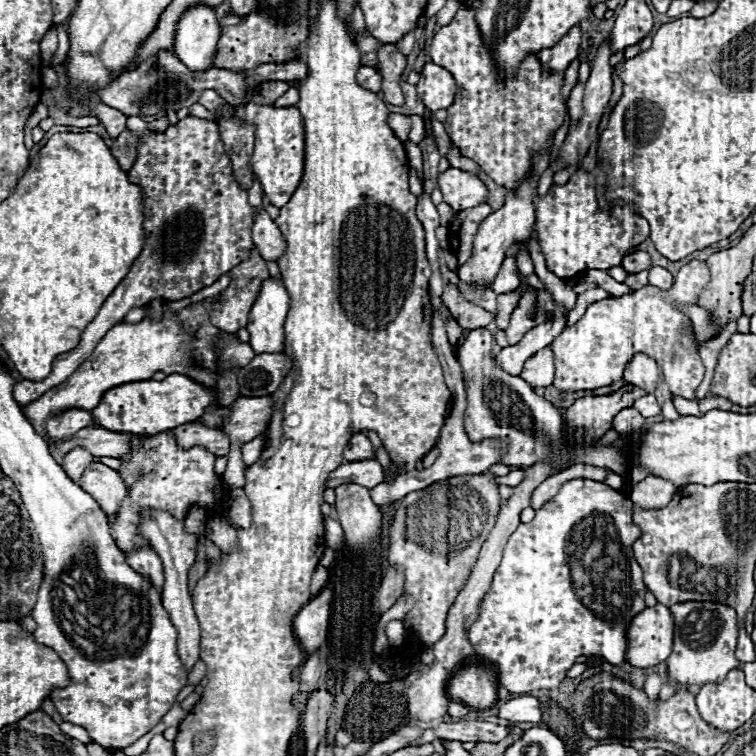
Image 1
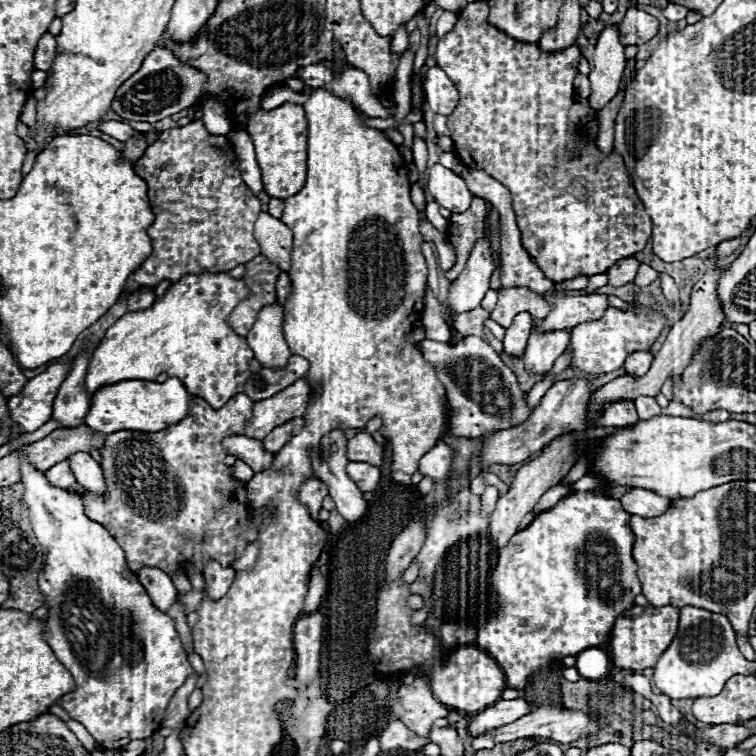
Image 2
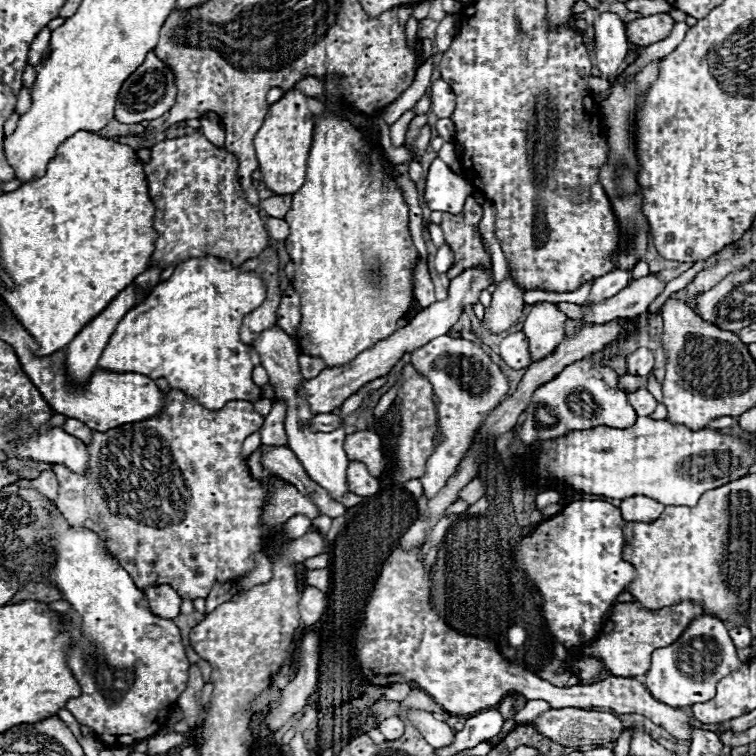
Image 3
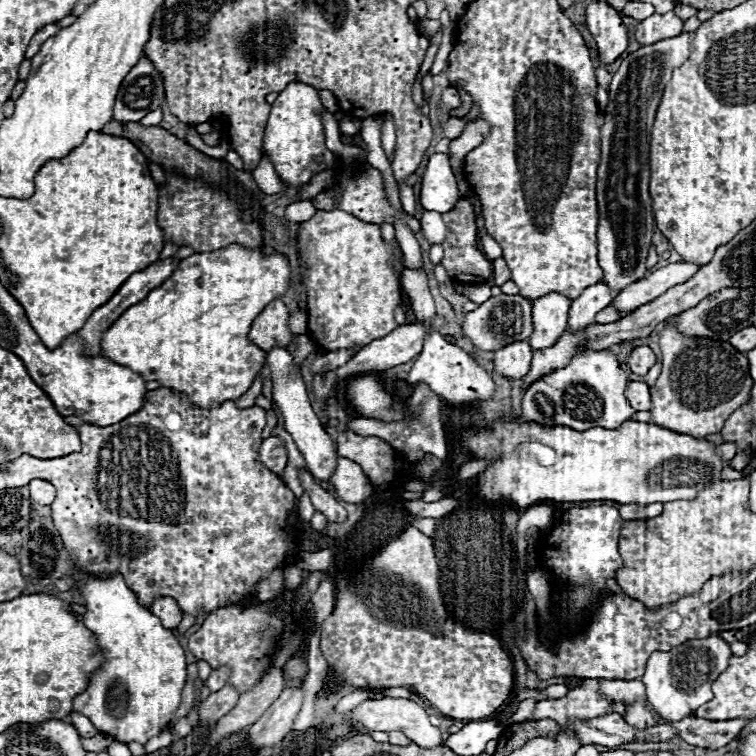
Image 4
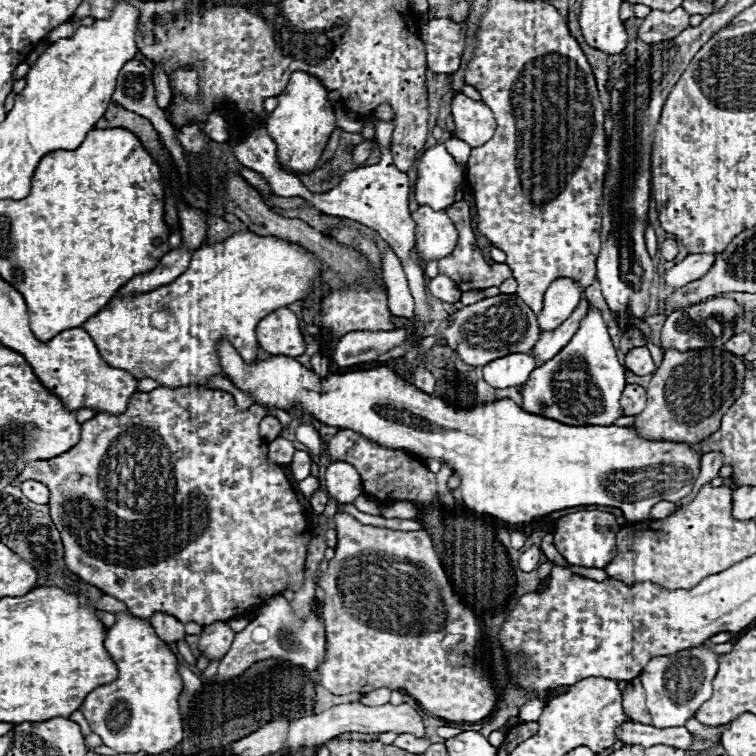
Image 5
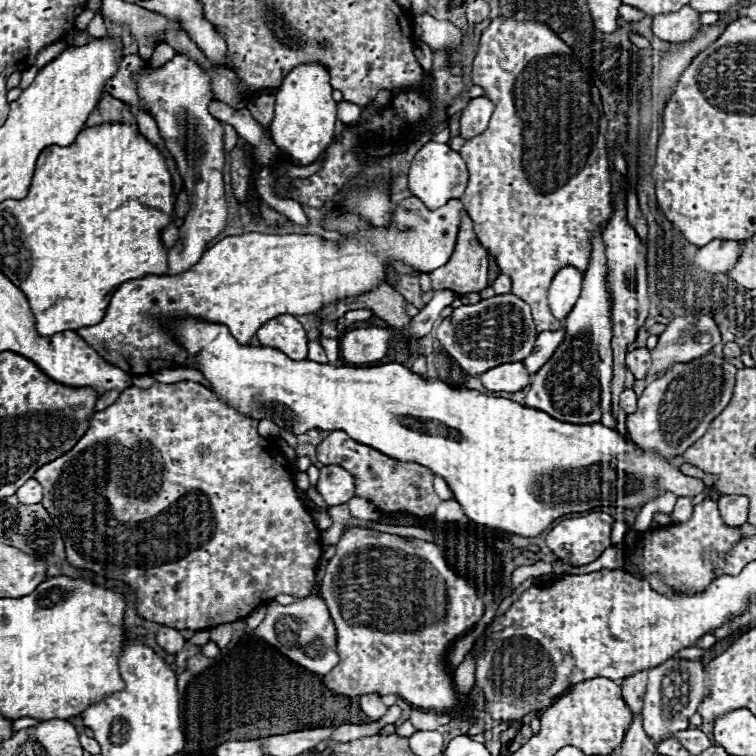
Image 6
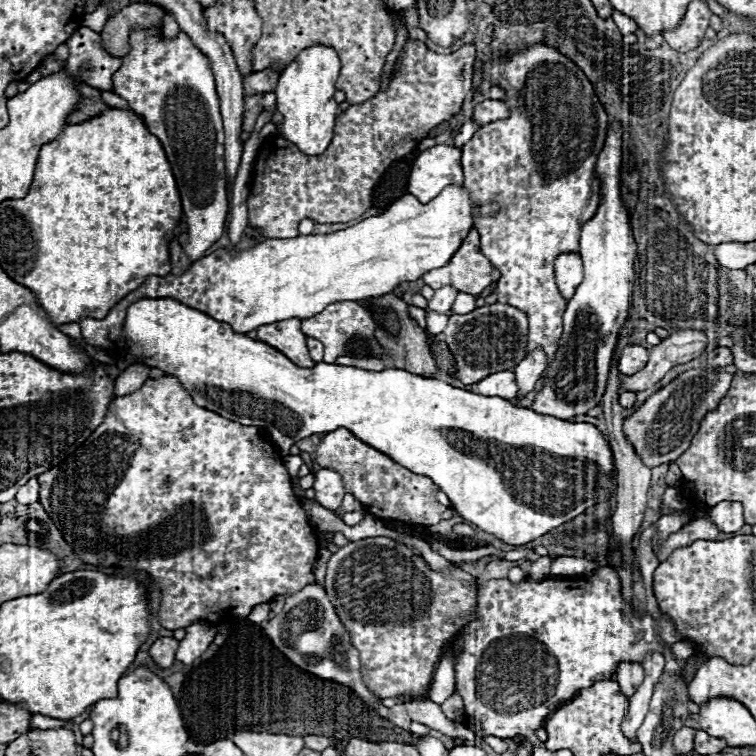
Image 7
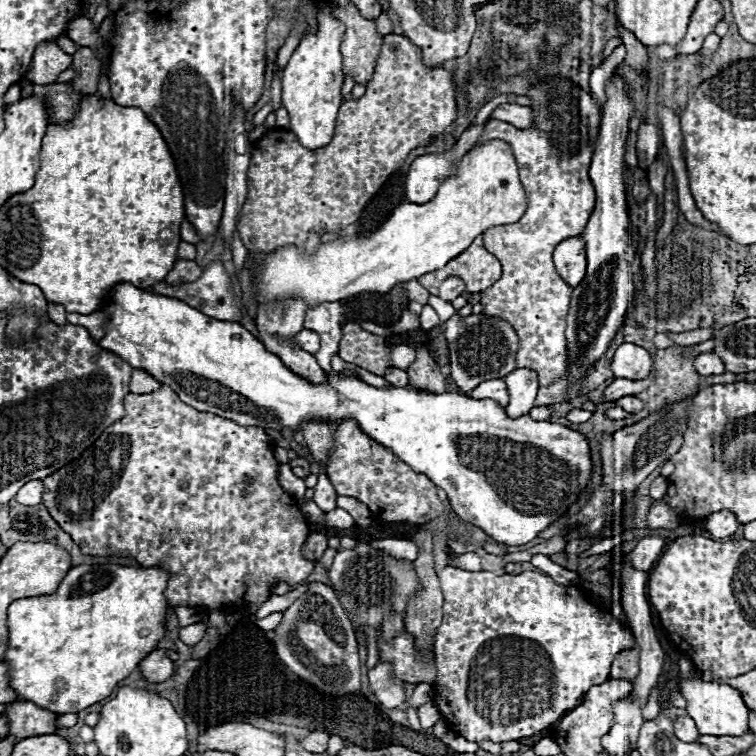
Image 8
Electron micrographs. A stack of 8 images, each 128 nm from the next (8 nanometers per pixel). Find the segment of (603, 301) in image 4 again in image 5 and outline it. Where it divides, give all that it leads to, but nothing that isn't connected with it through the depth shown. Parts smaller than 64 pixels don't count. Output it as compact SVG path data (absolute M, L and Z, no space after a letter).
M582 296L576 310L570 314L570 318L562 326L558 326L558 330L540 334L540 340L534 346L534 352L536 352L534 356L538 362L546 362L546 360L554 358L554 354L558 354L558 350L562 350L562 346L566 346L570 342L570 338L580 328L580 320L588 314L588 306L590 304L588 304L586 296Z

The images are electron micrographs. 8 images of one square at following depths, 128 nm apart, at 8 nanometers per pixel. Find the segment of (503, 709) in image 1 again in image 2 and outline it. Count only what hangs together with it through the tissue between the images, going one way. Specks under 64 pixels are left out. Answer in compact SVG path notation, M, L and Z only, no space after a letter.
M514 698L514 700L498 700L494 706L488 706L484 712L476 714L468 726L470 734L480 734L488 728L502 726L506 722L514 722L526 714L530 714L532 708L524 698Z

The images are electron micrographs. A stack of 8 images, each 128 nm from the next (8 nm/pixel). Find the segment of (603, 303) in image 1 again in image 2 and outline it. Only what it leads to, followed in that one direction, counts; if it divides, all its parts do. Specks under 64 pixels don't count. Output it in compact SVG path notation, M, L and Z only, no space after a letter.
M628 304L630 310L620 308L606 308L602 318L582 322L572 328L570 332L570 368L580 370L588 378L598 378L602 374L618 370L626 356L640 350L650 350L652 344L658 340L664 328L668 328L668 318L660 310L646 310L636 304Z

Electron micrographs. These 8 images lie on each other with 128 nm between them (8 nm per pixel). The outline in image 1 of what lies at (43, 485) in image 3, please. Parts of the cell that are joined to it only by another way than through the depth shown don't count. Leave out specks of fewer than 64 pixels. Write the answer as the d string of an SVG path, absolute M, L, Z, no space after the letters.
M72 448L66 456L64 456L64 464L62 468L66 470L66 474L78 482L78 478L82 476L82 472L90 466L90 462L94 462L94 456L86 450L86 448Z

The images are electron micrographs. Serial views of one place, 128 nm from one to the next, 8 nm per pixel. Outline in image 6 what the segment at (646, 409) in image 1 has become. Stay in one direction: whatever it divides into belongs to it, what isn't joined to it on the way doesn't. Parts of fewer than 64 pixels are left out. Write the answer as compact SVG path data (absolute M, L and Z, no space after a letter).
M624 388L624 392L620 394L620 406L624 410L624 414L632 414L636 410L636 392L632 388Z

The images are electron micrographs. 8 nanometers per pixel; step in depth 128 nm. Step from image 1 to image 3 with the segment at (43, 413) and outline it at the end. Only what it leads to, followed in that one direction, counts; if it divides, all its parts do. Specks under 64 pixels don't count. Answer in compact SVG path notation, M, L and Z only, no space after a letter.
M208 256L208 258L190 258L190 260L182 262L166 282L160 282L140 304L136 304L132 310L126 312L126 316L118 322L114 334L110 336L110 340L108 340L108 344L106 344L106 348L104 348L102 356L100 356L100 360L98 360L96 370L118 372L118 374L124 374L124 372L138 372L138 374L144 374L144 376L148 376L148 378L152 378L152 380L156 380L156 378L166 378L168 384L170 384L170 388L182 390L184 394L196 398L196 400L198 400L202 406L206 406L208 410L220 410L220 408L222 408L226 402L230 402L230 400L256 402L256 400L260 400L260 386L256 386L256 384L252 382L252 368L260 364L260 356L258 356L258 352L256 352L252 346L244 344L238 334L240 334L240 326L242 326L244 314L248 314L250 310L254 310L254 306L260 306L260 304L264 302L264 298L266 298L266 286L264 286L264 282L262 282L254 272L238 272L236 266L232 266L232 264L228 264L228 262L222 262L222 260L218 260L218 258L210 258L210 256Z

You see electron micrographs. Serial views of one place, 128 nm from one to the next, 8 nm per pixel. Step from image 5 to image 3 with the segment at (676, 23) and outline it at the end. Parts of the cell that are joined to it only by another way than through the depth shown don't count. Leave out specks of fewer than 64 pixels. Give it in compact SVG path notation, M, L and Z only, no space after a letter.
M656 14L656 16L644 16L636 18L626 24L626 36L630 44L648 46L658 40L664 40L674 26L674 20L670 14Z

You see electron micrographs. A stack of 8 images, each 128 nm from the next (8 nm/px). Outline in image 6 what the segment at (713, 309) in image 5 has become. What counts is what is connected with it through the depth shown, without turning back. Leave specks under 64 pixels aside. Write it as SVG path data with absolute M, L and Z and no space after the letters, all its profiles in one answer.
M698 312L698 314L684 314L676 316L670 324L666 324L666 330L658 336L656 348L652 348L652 368L648 374L658 374L666 368L670 368L674 362L688 362L690 358L698 358L706 352L710 352L716 344L720 344L720 330L714 322L710 312Z

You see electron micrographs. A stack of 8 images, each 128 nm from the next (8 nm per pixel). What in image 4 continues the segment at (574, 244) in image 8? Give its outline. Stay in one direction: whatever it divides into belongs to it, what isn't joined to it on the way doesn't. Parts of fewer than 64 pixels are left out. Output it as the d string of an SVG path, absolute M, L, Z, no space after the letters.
M546 294L532 302L532 326L534 332L528 338L532 350L544 350L554 346L554 342L568 328L570 298L560 294Z

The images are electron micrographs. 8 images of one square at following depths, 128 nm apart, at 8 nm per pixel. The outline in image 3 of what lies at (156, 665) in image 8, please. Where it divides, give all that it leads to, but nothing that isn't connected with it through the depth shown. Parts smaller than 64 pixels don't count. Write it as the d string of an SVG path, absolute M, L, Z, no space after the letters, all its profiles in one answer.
M154 584L148 586L146 590L146 598L150 602L150 610L162 618L176 618L180 614L180 602L182 598L178 596L178 592L168 586L168 584Z

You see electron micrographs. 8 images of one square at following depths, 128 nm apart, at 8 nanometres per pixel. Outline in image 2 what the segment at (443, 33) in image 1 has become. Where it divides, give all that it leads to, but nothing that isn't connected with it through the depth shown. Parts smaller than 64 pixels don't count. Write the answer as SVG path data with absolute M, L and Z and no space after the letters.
M470 2L460 14L458 14L458 22L454 24L454 28L438 40L436 44L436 52L434 52L434 58L436 58L436 64L450 76L450 80L456 84L458 92L460 92L460 100L458 100L458 106L454 108L452 114L448 114L448 130L450 130L450 138L454 140L454 150L456 154L462 158L462 162L466 162L468 166L472 168L482 168L488 176L492 176L494 180L498 180L500 184L504 184L510 194L512 194L512 208L516 212L516 222L518 222L518 228L522 232L522 244L526 246L526 250L530 252L530 256L538 262L538 266L544 270L544 274L552 280L552 282L564 282L564 280L572 280L576 278L578 274L604 274L608 272L618 260L622 258L630 258L632 254L640 252L650 234L652 234L652 220L650 216L644 212L644 206L630 182L630 176L624 168L624 162L622 158L612 152L610 156L604 156L594 144L588 144L578 158L572 158L572 150L576 146L576 136L568 136L568 108L572 106L574 102L574 96L576 96L576 90L572 86L572 80L574 76L578 74L578 60L582 56L580 52L580 46L570 46L562 52L556 52L556 54L546 54L538 48L538 44L526 44L526 42L516 42L512 40L510 36L506 36L504 32L500 32L498 28L494 28L486 18L488 18L488 10L490 10L492 2Z

